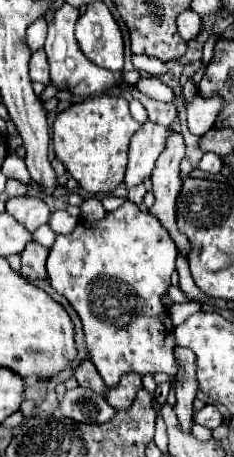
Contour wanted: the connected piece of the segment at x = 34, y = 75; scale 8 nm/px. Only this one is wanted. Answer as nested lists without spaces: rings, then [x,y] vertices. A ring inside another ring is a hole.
[[[42,48],[38,52],[34,52],[32,58],[30,58],[30,80],[32,82],[40,82],[44,86],[50,82],[48,60],[46,60],[46,54],[44,54]]]

